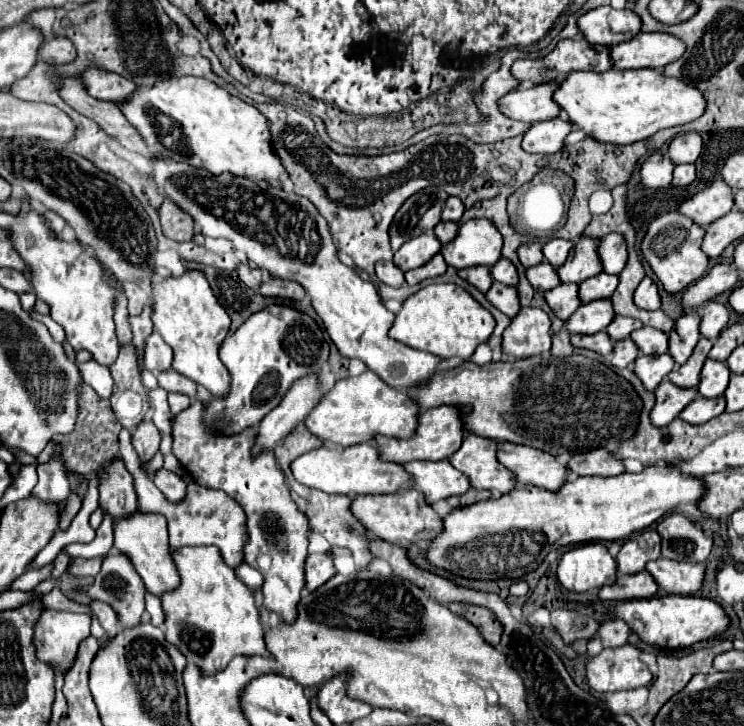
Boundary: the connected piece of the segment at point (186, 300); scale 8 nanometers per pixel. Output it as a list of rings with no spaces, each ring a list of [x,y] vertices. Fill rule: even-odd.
[[[197,269],[185,271],[181,277],[153,281],[153,327],[173,349],[173,369],[191,381],[203,385],[209,393],[225,393],[229,389],[229,373],[217,357],[219,347],[229,331],[231,319],[213,295],[205,275]]]

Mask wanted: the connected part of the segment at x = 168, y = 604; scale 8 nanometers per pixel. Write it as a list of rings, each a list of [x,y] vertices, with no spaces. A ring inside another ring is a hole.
[[[217,547],[169,549],[181,577],[177,589],[161,595],[165,611],[165,639],[175,645],[187,661],[201,665],[205,673],[217,673],[235,655],[265,655],[259,611],[251,589],[225,565]]]

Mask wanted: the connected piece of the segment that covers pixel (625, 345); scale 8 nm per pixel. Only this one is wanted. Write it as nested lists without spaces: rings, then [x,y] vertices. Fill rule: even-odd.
[[[623,339],[623,341],[617,341],[615,347],[613,347],[613,359],[611,359],[611,365],[617,367],[617,369],[623,369],[623,367],[629,367],[639,355],[639,349],[633,345],[631,339]]]

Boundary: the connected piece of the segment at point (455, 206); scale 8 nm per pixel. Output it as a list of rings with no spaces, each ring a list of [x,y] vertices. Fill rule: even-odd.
[[[449,197],[447,203],[445,203],[445,207],[443,207],[443,219],[457,223],[461,219],[463,211],[465,211],[465,207],[463,207],[461,199],[459,197]]]

